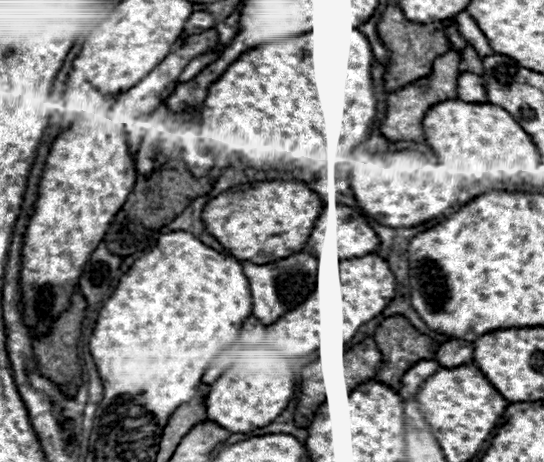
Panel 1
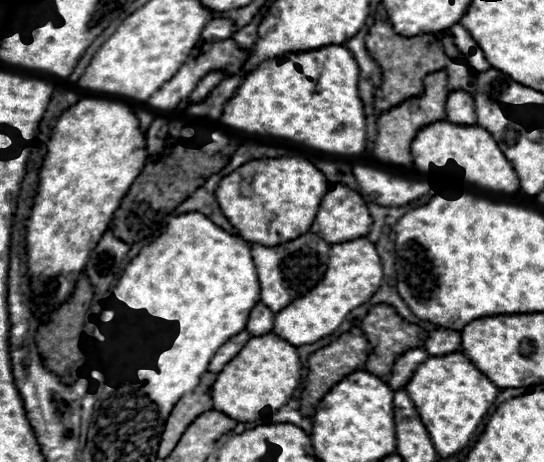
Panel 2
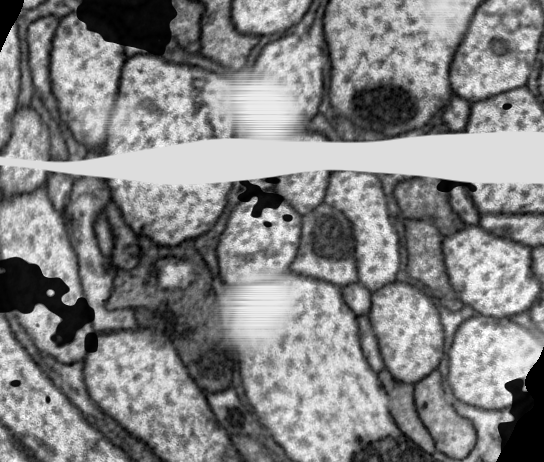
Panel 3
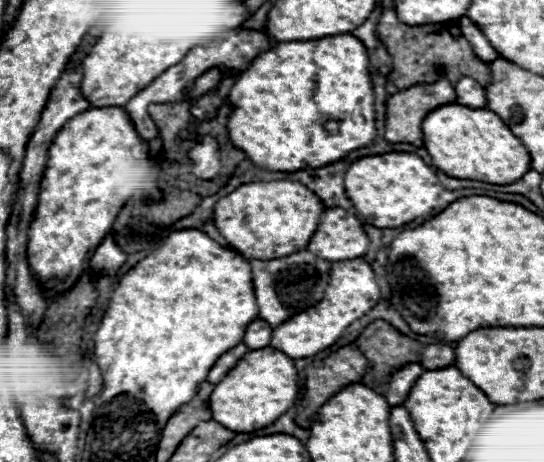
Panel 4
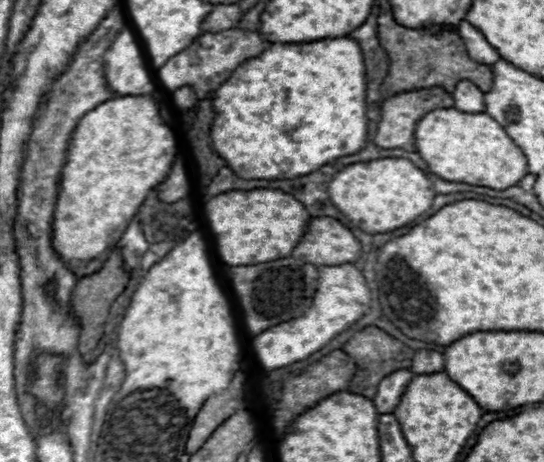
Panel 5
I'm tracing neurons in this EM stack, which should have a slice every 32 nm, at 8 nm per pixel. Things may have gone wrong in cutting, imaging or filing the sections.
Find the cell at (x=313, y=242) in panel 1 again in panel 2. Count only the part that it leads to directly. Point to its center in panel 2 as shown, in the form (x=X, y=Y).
(x=343, y=217)

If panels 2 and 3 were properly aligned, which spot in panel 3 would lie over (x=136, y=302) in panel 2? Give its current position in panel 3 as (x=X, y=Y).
(x=283, y=409)

